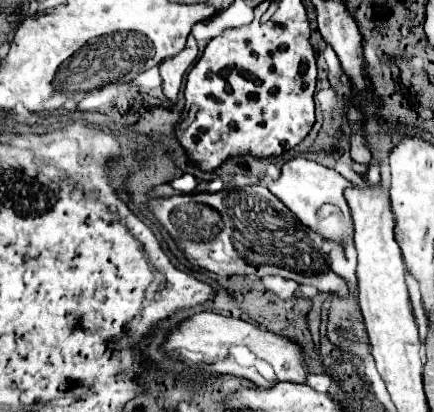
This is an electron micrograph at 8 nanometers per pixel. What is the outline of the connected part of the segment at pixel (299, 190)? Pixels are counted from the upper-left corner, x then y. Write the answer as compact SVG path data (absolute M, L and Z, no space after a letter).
M295 157L285 163L285 171L281 171L279 179L271 181L267 187L275 197L279 197L279 201L283 201L299 217L299 221L303 221L303 225L311 227L313 231L317 231L323 237L337 241L339 245L345 245L343 235L347 231L351 231L351 227L349 227L351 213L349 213L349 205L343 197L343 191L351 185L353 183L347 181L345 177L341 177L337 171L333 171L317 161L311 161L307 157Z

